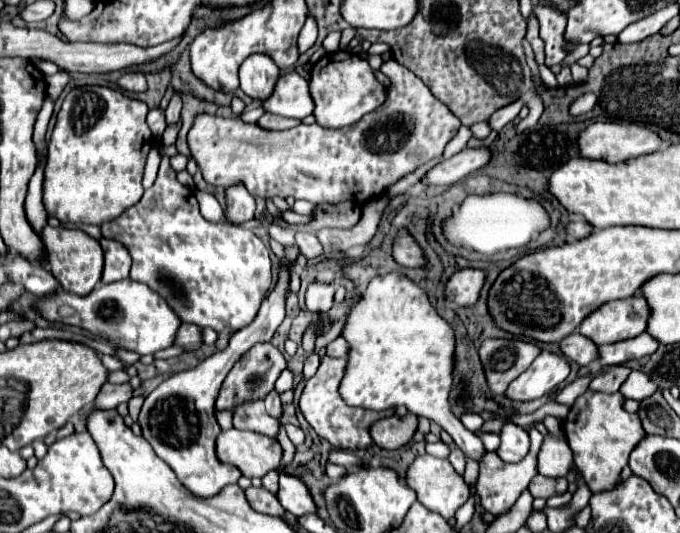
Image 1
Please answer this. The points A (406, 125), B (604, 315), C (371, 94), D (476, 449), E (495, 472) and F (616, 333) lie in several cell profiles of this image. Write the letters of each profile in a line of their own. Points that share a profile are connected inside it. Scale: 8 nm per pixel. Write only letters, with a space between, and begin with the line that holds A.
A
B F
C
D
E

